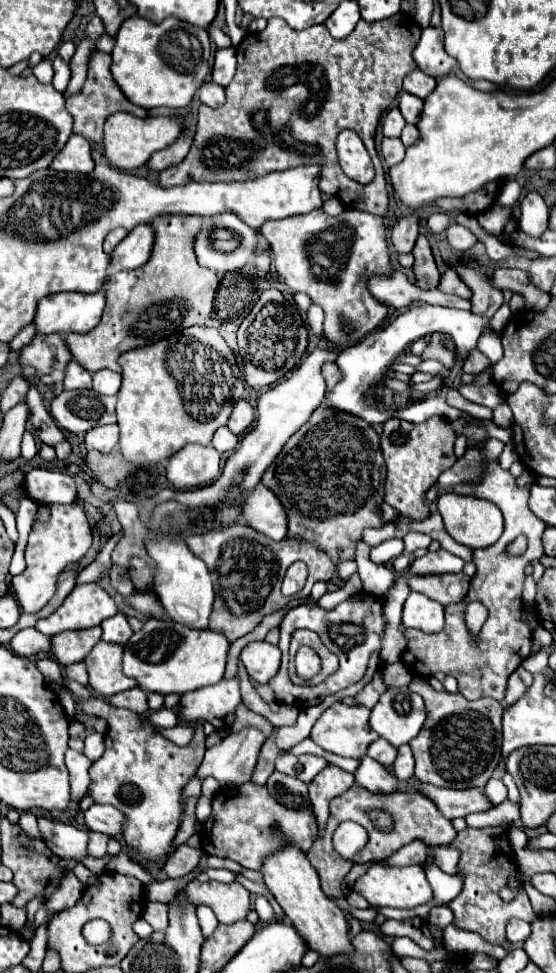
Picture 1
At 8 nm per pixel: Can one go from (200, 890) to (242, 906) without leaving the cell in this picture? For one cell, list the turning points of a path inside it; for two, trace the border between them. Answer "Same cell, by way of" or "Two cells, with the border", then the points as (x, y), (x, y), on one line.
Same cell, by way of (221, 896)

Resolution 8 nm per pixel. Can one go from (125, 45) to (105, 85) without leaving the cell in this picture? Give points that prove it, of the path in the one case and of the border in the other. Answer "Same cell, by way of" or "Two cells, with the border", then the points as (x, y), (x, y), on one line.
Two cells, with the border (111, 55), (111, 72), (122, 93), (134, 105), (148, 110)

